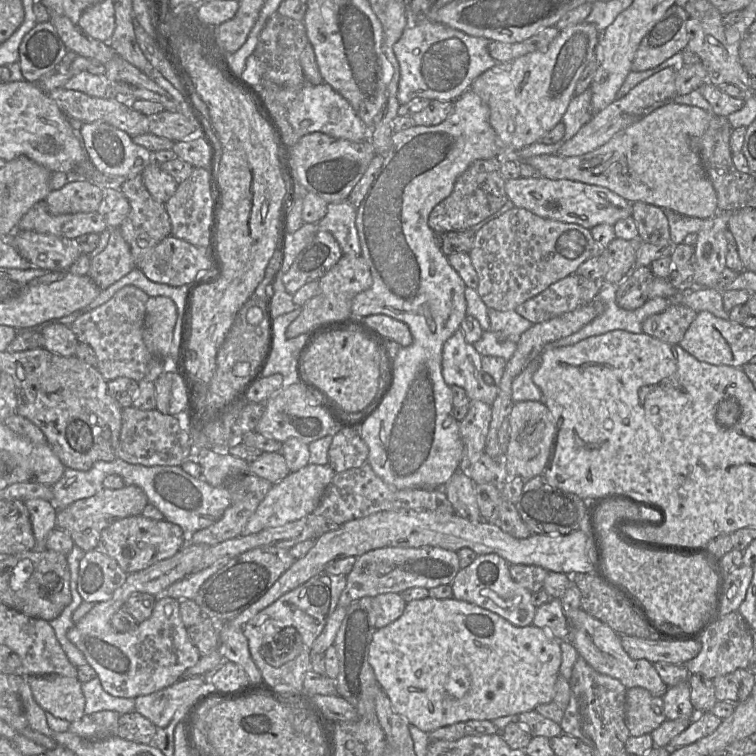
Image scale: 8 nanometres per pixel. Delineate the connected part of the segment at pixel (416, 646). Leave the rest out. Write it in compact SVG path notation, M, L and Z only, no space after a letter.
M427 597L406 603L403 614L391 624L376 629L369 648L369 663L374 670L376 680L388 696L393 710L404 717L409 724L415 725L421 731L430 733L438 728L469 720L490 720L504 716L518 716L523 712L534 710L538 705L548 704L554 699L554 687L562 662L560 642L553 638L545 629L533 624L517 627L498 614L483 609L475 604L450 599Z

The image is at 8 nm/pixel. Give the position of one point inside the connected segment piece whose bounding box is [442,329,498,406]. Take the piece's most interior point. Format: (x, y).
(461, 363)

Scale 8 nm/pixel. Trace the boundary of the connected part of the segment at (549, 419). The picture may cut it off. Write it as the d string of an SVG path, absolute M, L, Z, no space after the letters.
M541 401L514 403L509 417L509 443L504 454L504 465L510 477L520 476L525 481L543 475L555 434L554 418Z

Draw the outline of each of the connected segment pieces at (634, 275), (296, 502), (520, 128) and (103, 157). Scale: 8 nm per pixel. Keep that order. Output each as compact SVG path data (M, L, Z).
M634 267L630 274L617 285L616 302L625 310L636 310L649 299L649 288L654 279L650 267Z
M308 464L296 472L290 472L283 480L272 485L264 500L248 520L241 536L249 536L267 528L283 526L314 513L335 474L329 465L317 464Z
M591 23L570 25L559 31L545 51L535 51L508 62L497 62L476 77L469 87L488 106L489 122L503 145L503 153L515 155L520 149L535 142L562 121L568 105L575 95L575 86L583 70L595 56L600 31Z
M106 122L84 123L80 132L88 158L99 172L106 175L134 178L140 175L147 165L155 161L149 150L133 142L132 136Z

